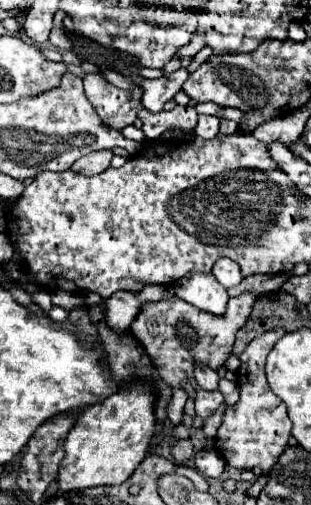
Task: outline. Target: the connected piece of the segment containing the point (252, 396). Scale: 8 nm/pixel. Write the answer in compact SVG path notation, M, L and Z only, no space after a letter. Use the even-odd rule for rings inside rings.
M273 329L253 339L245 351L239 355L241 367L237 371L237 383L241 389L241 397L235 405L225 409L223 423L215 435L215 449L225 457L225 461L237 469L253 469L261 467L267 473L277 455L281 455L287 447L287 439L291 437L291 423L285 411L285 403L273 395L267 377L265 377L265 359L273 345L285 335L285 329Z

